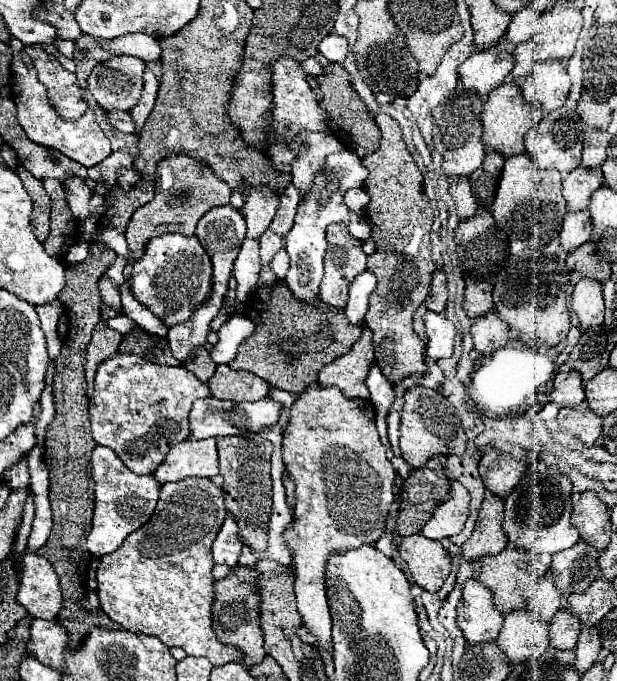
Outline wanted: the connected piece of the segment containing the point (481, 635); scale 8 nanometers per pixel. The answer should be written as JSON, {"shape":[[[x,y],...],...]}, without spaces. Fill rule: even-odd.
{"shape":[[[469,578],[463,586],[463,598],[457,606],[457,624],[469,644],[491,642],[499,636],[503,614],[495,606],[493,594],[487,586]]]}

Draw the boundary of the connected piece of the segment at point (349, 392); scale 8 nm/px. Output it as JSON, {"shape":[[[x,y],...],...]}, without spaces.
{"shape":[[[363,322],[363,334],[357,344],[343,356],[335,358],[319,372],[321,386],[335,386],[347,398],[369,398],[369,390],[365,386],[369,368],[373,366],[373,342],[371,330]]]}

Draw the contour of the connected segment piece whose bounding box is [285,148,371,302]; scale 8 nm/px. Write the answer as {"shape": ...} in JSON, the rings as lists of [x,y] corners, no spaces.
{"shape":[[[345,148],[341,152],[329,154],[325,164],[321,166],[321,174],[317,174],[313,182],[311,192],[307,194],[307,198],[301,198],[297,206],[297,214],[295,214],[295,224],[285,236],[285,250],[291,256],[291,268],[285,282],[289,284],[297,300],[303,300],[303,302],[317,300],[319,284],[323,278],[323,256],[327,249],[326,228],[329,224],[347,222],[349,232],[358,240],[367,240],[371,236],[369,224],[343,204],[343,194],[349,188],[361,188],[367,176],[369,176],[369,170],[363,166],[363,160],[351,148]]]}

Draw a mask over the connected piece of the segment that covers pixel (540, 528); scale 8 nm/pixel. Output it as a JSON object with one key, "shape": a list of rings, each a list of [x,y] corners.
{"shape":[[[549,468],[549,470],[539,470],[539,472],[527,472],[521,482],[517,484],[517,488],[505,498],[505,522],[503,522],[503,530],[509,536],[509,546],[519,546],[519,548],[527,548],[533,550],[537,554],[555,554],[561,552],[569,546],[573,546],[579,540],[579,530],[571,524],[571,490],[573,484],[569,480],[567,470],[563,472],[563,468]]]}

